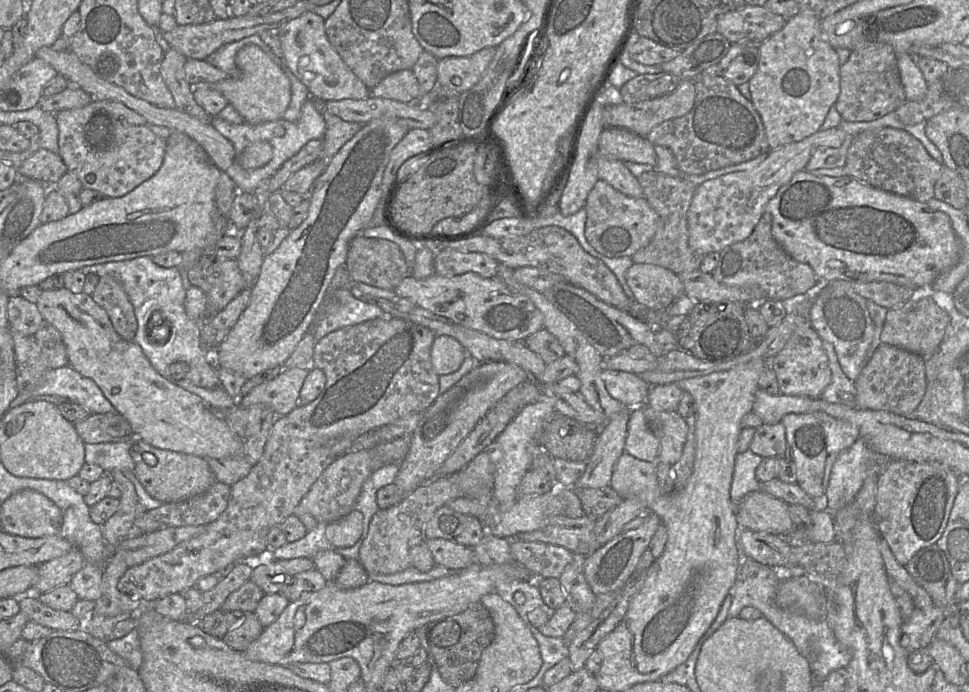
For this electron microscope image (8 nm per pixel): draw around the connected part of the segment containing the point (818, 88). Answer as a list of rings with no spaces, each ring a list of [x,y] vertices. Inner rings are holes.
[[[799,12],[787,20],[785,26],[759,44],[759,64],[755,74],[749,80],[751,102],[761,117],[770,150],[798,142],[820,130],[820,127],[832,105],[840,94],[840,62],[836,49],[825,39],[821,29],[821,19],[813,14]]]

